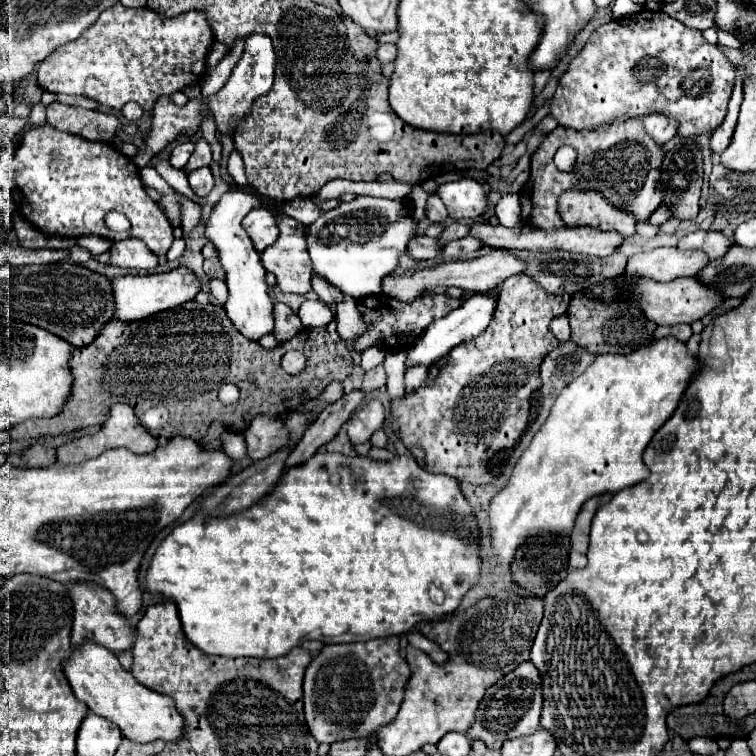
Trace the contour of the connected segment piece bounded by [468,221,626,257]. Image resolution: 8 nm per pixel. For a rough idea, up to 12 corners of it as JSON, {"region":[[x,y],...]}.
{"region":[[472,223],[470,235],[506,251],[612,255],[616,231],[574,227],[544,231]]}

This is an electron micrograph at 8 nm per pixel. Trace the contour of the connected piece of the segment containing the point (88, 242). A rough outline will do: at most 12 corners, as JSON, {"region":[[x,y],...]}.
{"region":[[96,235],[80,237],[78,245],[92,255],[110,251],[112,243]]}

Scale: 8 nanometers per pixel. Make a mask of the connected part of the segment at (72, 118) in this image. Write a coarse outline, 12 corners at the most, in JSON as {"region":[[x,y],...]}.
{"region":[[48,105],[48,125],[112,143],[120,121],[100,111]]}

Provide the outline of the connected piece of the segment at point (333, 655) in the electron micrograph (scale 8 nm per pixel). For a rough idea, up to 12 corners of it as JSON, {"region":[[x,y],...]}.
{"region":[[398,637],[324,645],[304,675],[318,743],[370,739],[404,699]]}

